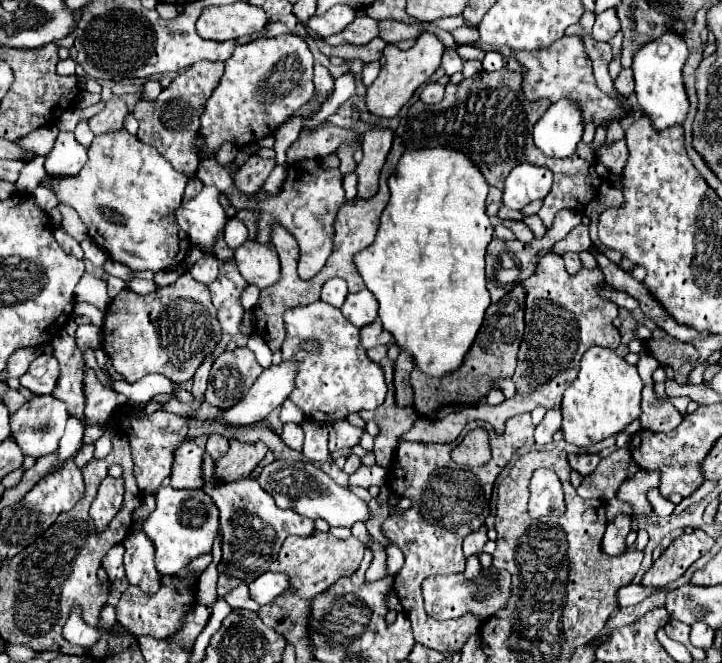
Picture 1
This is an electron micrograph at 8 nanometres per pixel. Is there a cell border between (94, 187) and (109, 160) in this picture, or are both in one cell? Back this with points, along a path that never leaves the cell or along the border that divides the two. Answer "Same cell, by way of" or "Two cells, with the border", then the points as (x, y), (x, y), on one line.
Same cell, by way of (94, 171)

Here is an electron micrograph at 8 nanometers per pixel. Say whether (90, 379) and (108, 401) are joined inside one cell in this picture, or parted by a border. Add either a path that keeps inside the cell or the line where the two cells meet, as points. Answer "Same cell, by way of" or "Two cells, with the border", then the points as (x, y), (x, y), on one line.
Same cell, by way of (96, 392)

